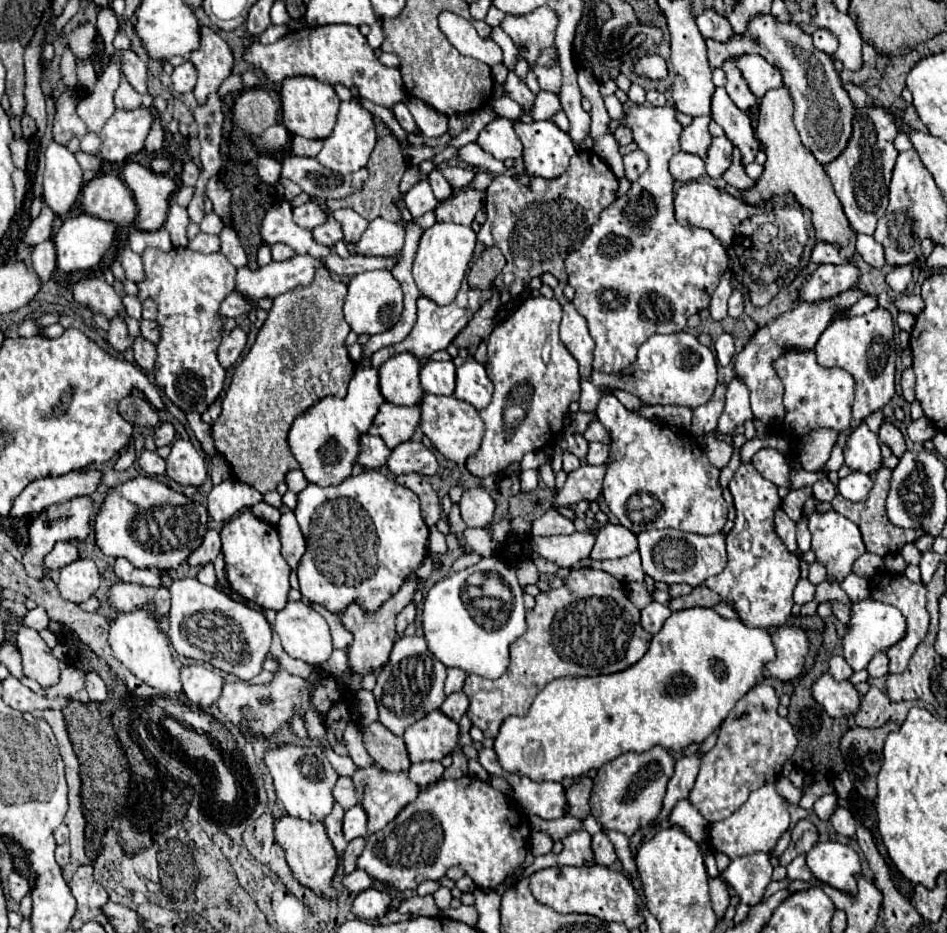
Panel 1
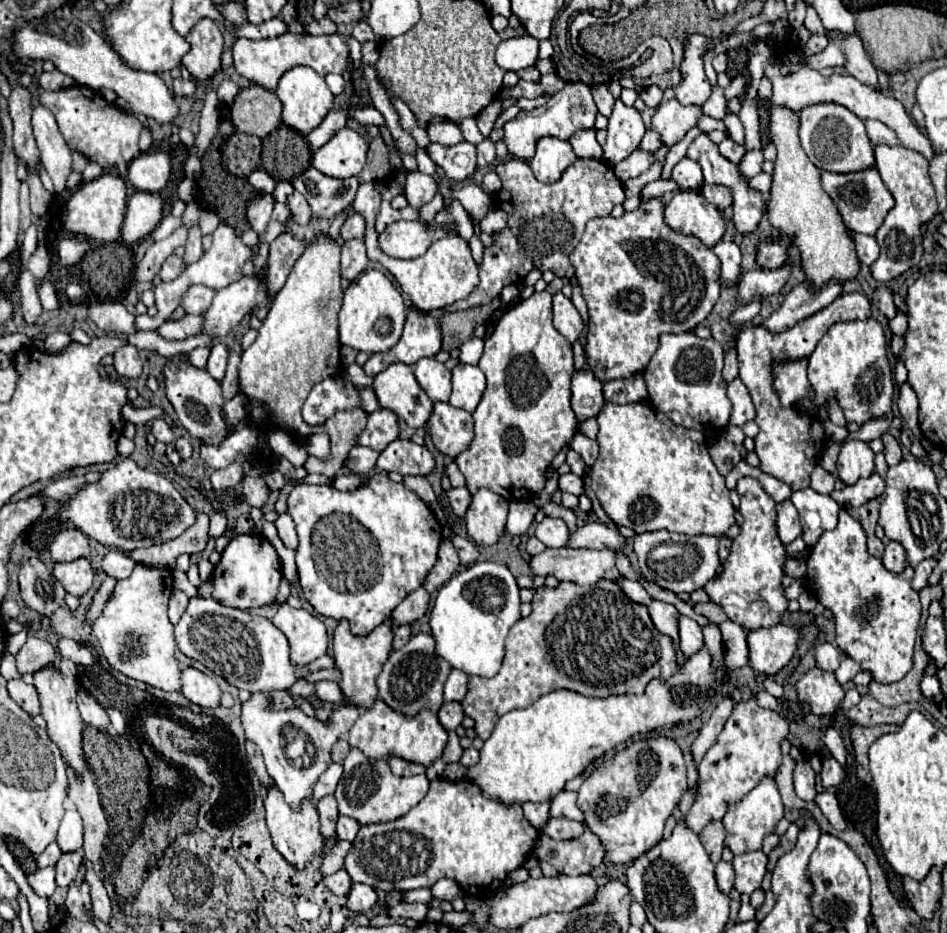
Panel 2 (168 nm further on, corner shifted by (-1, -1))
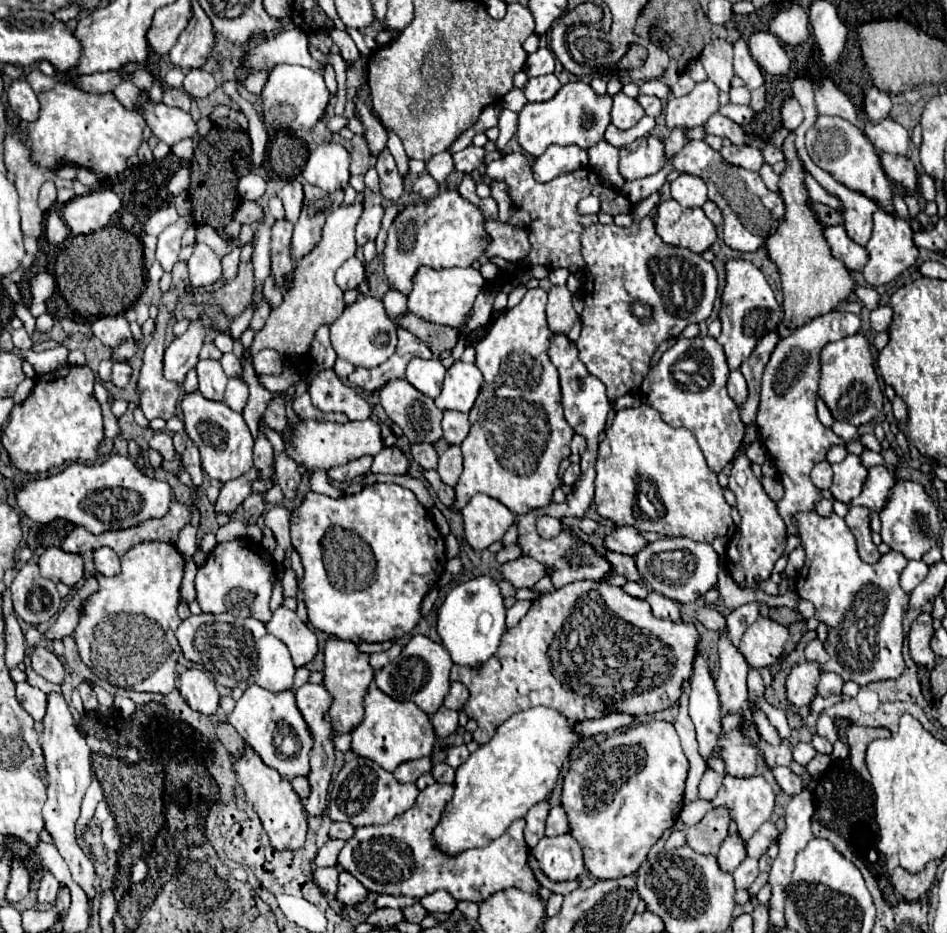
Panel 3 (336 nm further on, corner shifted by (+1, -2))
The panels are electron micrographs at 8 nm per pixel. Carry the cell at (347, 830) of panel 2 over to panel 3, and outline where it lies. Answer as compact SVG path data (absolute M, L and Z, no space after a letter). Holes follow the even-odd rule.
M332 823L330 837L332 839L350 839L354 833L354 827L350 823Z

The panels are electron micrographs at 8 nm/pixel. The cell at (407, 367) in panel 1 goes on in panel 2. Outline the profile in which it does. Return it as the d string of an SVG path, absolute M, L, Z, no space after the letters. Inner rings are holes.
M390 364L374 376L374 392L382 408L392 410L410 428L424 428L434 402L420 388L408 364Z

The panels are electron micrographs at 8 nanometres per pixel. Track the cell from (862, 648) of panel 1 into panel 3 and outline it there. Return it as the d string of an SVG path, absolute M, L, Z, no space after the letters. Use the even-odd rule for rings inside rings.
M824 671L820 675L820 683L818 683L818 695L820 697L828 697L830 693L840 693L842 691L842 677L836 675L836 673L830 673L830 671Z

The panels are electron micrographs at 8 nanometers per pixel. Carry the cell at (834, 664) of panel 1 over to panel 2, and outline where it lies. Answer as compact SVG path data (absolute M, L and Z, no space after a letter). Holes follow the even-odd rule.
M828 642L816 646L816 666L826 672L836 672L840 666L840 650Z

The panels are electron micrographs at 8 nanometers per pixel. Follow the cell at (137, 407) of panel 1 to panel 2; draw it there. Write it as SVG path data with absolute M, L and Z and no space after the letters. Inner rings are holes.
M158 418L158 420L152 422L152 434L156 436L156 440L160 440L164 444L172 442L172 430L170 430L170 426L162 418Z

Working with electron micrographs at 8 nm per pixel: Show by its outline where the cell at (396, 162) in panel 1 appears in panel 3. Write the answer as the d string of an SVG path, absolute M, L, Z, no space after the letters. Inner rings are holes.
M354 135L352 137L352 165L350 173L352 175L366 175L370 167L376 165L376 157L370 153L368 139L364 135Z

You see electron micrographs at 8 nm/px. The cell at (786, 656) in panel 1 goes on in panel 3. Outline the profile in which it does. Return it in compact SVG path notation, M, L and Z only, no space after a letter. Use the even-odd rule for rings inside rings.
M758 617L746 633L742 635L740 653L746 663L754 669L772 667L776 659L782 655L784 643L788 639L788 629L768 617Z

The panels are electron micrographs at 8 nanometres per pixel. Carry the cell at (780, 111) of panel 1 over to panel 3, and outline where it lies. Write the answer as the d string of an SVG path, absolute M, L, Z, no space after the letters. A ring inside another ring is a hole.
M790 131L782 145L786 167L780 175L778 187L780 187L780 197L784 199L786 213L780 219L776 233L772 233L766 241L770 259L778 265L778 271L782 277L784 325L790 329L796 329L796 327L808 323L810 319L832 311L856 287L852 271L846 269L846 265L832 255L830 245L824 237L824 225L816 219L816 213L808 203L810 197L808 197L808 189L804 185L806 171L798 157L794 141L796 141L796 133Z

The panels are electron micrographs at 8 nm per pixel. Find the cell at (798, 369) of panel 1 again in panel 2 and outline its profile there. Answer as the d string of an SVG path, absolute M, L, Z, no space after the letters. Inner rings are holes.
M828 400L828 404L830 404L830 422L838 424L838 426L846 426L846 420L844 420L844 414L842 414L838 402L836 400Z

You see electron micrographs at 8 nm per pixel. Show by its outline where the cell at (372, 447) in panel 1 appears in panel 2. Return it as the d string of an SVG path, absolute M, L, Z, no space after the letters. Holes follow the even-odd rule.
M354 446L348 452L348 458L344 460L344 466L358 476L366 476L374 470L378 460L378 452L374 452L372 448L364 448L364 446Z

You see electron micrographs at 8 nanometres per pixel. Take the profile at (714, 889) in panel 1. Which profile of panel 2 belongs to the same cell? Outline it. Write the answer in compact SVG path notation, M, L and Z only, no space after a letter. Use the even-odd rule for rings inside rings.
M720 860L716 864L716 880L718 880L718 886L722 892L730 892L732 886L734 886L734 866L730 860Z

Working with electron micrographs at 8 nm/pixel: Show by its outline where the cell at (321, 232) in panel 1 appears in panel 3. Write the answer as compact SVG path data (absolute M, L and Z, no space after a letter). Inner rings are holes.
M372 205L366 207L362 217L356 223L356 243L362 247L368 241L374 241L378 231L380 231L380 221L384 215L384 207L382 205Z

